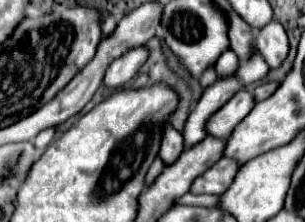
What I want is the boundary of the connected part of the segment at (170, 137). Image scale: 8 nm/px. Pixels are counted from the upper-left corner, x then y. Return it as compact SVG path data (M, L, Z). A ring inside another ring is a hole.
M166 122L166 126L162 128L162 142L160 142L160 158L164 160L164 164L172 164L180 152L184 150L184 140L182 140L182 134L172 128L170 122Z

